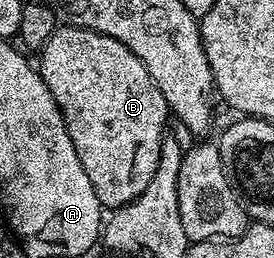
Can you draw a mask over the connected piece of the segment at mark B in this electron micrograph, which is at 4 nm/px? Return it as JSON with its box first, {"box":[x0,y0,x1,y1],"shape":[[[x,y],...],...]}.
{"box":[38,25,170,211],"shape":[[[73,25],[58,27],[54,31],[54,35],[50,35],[50,39],[44,44],[43,49],[39,50],[38,57],[40,57],[40,61],[38,60],[40,77],[46,83],[50,95],[54,95],[54,103],[58,103],[60,113],[66,123],[66,131],[70,131],[70,139],[74,143],[74,151],[78,151],[78,159],[82,163],[82,171],[86,171],[86,176],[90,179],[90,187],[94,187],[94,195],[98,195],[101,206],[105,210],[111,211],[121,209],[126,203],[138,199],[138,195],[142,195],[142,191],[146,191],[146,186],[150,183],[150,179],[154,179],[154,171],[158,171],[160,148],[166,136],[164,124],[168,120],[170,121],[166,99],[162,99],[162,91],[158,91],[158,87],[150,79],[146,67],[142,67],[139,59],[126,46],[118,43],[118,39],[110,39],[106,35],[95,33],[89,29],[76,29]]]}

